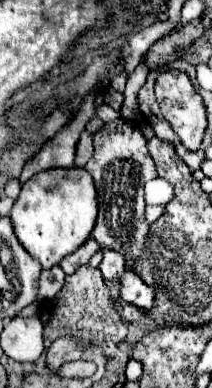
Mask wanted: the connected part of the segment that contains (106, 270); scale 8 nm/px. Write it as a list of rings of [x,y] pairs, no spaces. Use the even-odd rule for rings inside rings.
[[[106,250],[104,260],[100,262],[100,272],[106,282],[120,282],[122,274],[126,272],[126,262],[124,262],[122,254]]]

